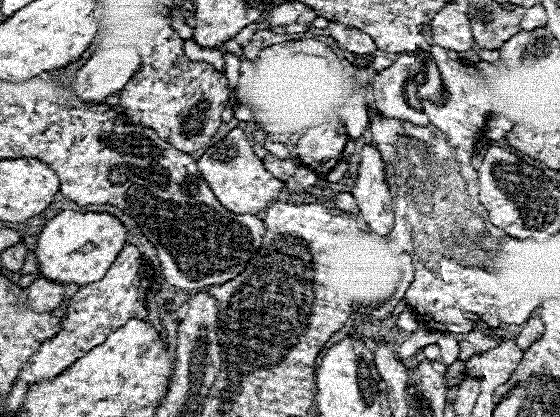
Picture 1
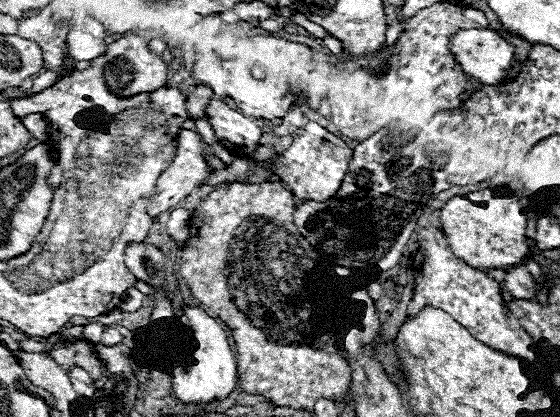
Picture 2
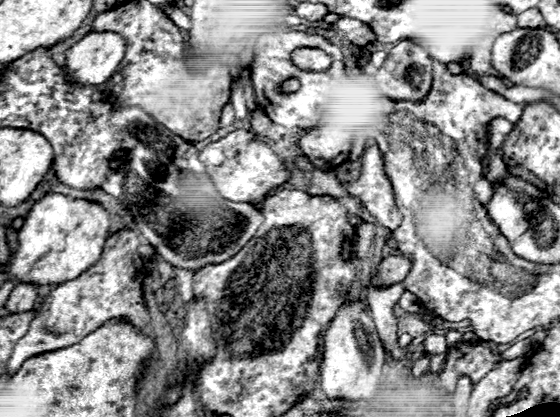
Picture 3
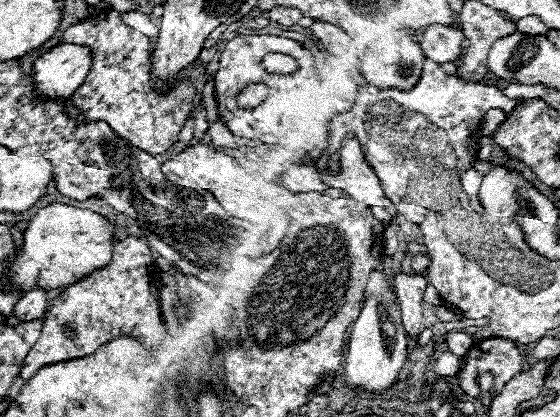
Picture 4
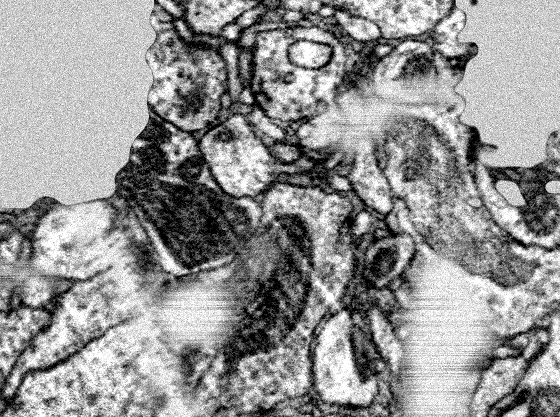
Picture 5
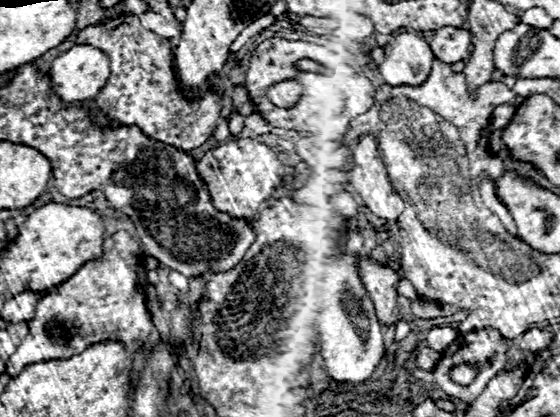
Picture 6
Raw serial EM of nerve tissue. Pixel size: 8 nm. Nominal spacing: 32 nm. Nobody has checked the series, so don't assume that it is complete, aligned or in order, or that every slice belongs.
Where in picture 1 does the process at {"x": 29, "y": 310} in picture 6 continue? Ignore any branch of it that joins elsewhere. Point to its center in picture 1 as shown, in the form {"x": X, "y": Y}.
{"x": 44, "y": 296}

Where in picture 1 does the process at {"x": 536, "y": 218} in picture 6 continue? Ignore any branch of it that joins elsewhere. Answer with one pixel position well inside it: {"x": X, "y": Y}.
{"x": 520, "y": 200}

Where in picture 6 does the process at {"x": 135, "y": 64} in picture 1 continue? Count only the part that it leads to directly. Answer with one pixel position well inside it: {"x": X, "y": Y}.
{"x": 79, "y": 75}

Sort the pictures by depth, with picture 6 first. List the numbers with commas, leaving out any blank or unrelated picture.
6, 4, 3, 2, 5, 1

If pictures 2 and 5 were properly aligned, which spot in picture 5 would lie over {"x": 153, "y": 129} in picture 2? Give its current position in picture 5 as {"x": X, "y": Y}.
{"x": 392, "y": 136}

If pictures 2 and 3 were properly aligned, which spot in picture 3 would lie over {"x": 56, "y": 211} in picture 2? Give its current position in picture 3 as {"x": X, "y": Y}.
{"x": 482, "y": 218}

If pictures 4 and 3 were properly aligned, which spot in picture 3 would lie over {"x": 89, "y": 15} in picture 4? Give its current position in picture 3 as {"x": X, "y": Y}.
{"x": 115, "y": 4}

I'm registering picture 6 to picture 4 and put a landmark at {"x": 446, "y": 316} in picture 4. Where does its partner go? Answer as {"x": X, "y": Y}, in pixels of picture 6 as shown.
{"x": 425, "y": 311}

